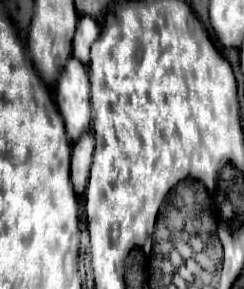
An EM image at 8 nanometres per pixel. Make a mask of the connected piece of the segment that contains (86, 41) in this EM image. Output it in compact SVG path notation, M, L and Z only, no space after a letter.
M82 16L82 18L78 20L72 56L78 58L84 66L90 62L90 46L92 46L92 42L98 38L98 34L100 34L100 28L98 28L96 20L92 20L90 16Z

